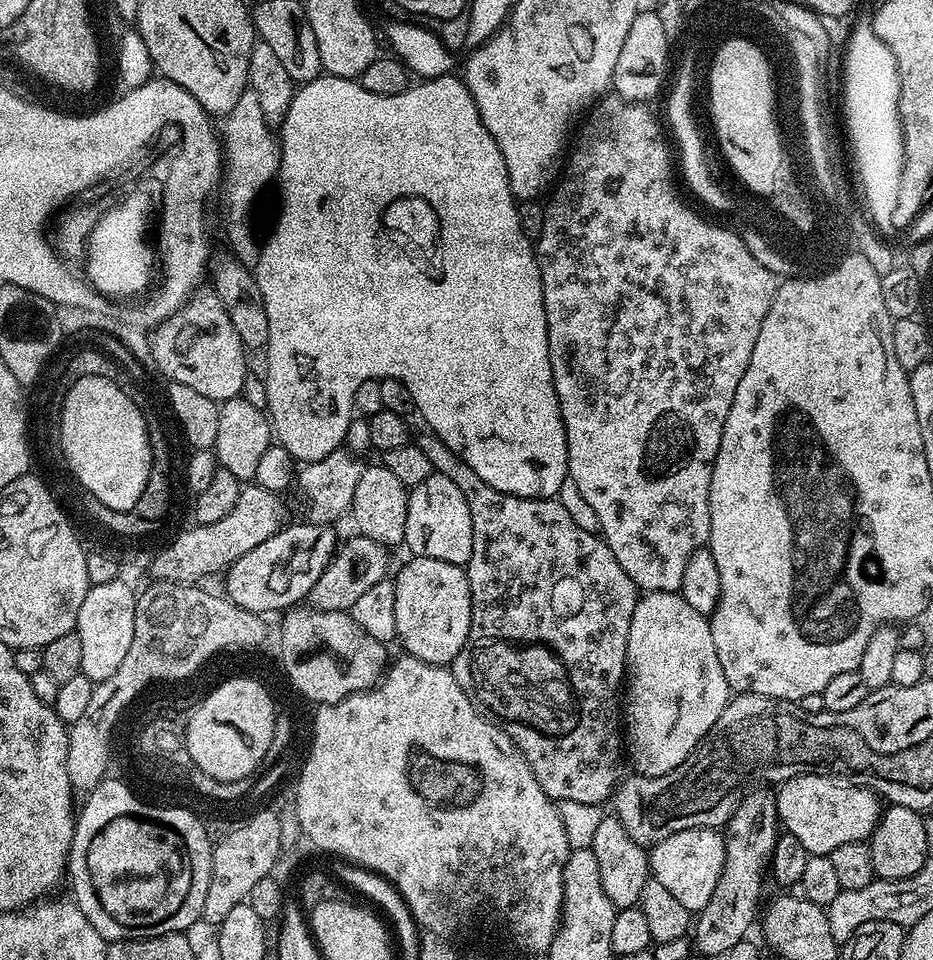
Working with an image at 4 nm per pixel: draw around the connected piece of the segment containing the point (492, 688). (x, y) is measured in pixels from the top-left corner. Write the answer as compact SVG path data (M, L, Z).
M427 434L422 438L419 437L418 443L422 454L426 454L426 458L430 458L433 469L442 473L446 478L450 478L454 482L454 486L458 486L458 490L462 490L462 494L466 498L466 502L470 506L470 522L474 526L474 546L472 553L466 565L468 574L468 585L470 586L470 594L472 595L472 625L470 626L470 634L468 635L468 643L462 646L462 650L456 659L452 661L450 667L454 678L458 682L458 686L462 686L462 690L472 699L472 703L477 709L483 710L485 713L491 714L493 717L499 718L501 721L513 720L516 724L521 724L524 728L529 728L532 732L515 732L511 733L514 746L518 746L518 750L525 758L528 759L528 765L534 770L534 778L538 778L538 786L542 786L542 790L547 794L553 802L565 800L566 802L590 802L591 804L603 805L615 793L616 785L622 779L622 771L620 772L620 756L622 760L622 685L626 680L626 665L628 662L628 639L630 638L630 618L634 618L634 606L638 599L638 589L636 583L630 578L630 574L626 574L626 570L622 570L622 566L618 566L618 558L614 558L614 554L610 550L610 546L596 532L587 532L579 529L574 524L570 514L566 512L565 506L560 504L556 498L546 500L535 500L534 498L522 498L514 494L506 494L502 490L494 490L494 486L486 486L486 482L482 482L482 478L478 478L478 474L474 474L474 470L470 470L470 466L466 466L466 462L462 462L462 458L458 458L458 454L454 454L454 450L450 450L446 446L446 442L442 442L435 434Z

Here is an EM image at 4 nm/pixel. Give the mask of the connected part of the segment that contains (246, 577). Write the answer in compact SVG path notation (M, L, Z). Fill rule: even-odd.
M303 523L290 526L288 524L280 528L272 537L267 538L266 542L254 546L250 554L242 554L242 558L238 558L228 567L223 577L223 591L232 603L251 612L280 614L307 601L314 584L336 554L338 539L336 540L335 527Z

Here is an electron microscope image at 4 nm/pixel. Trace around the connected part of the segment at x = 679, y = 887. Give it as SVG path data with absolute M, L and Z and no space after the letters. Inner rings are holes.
M717 829L682 830L651 845L650 876L662 882L662 886L666 886L666 890L670 890L670 894L674 894L688 912L699 914L706 902L710 902L710 894L714 894L714 886L718 886L718 878L722 878L725 858L724 836Z

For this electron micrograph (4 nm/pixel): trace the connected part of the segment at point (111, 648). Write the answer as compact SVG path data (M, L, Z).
M120 578L91 585L86 598L82 598L82 610L78 610L74 630L78 638L82 638L82 674L86 678L99 682L110 678L110 674L122 666L134 638L136 598L137 593Z

